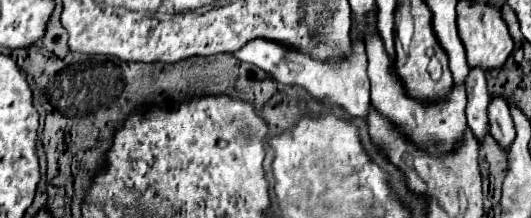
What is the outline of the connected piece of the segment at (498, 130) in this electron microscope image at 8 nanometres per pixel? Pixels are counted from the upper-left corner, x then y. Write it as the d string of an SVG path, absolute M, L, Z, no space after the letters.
M492 96L488 104L488 120L490 120L490 134L508 148L508 142L512 142L514 126L508 112L508 100L506 96Z

